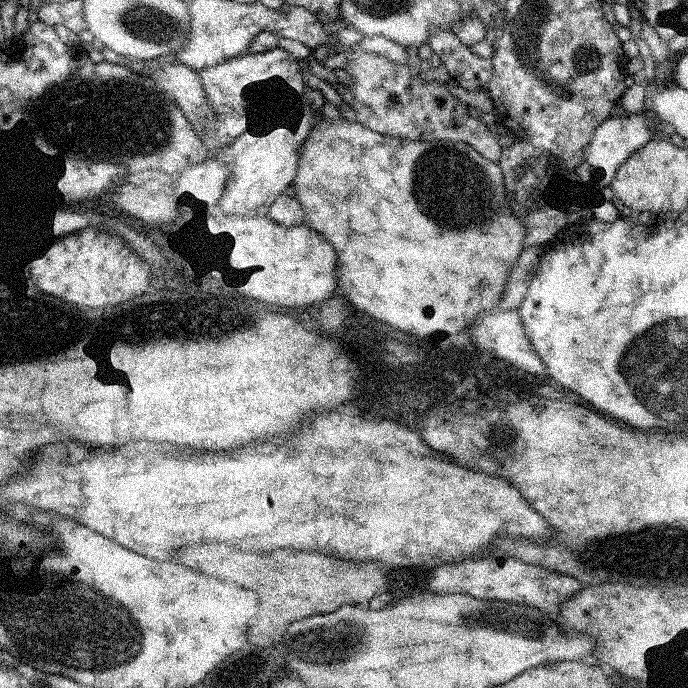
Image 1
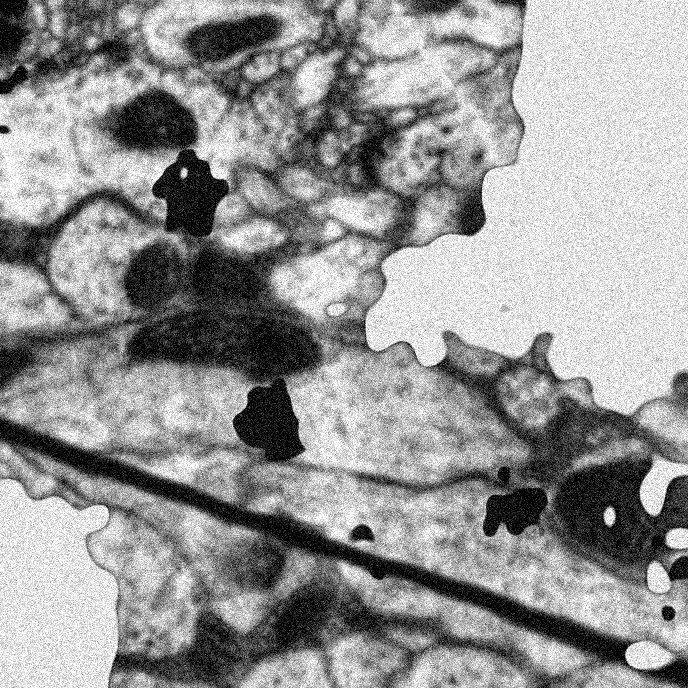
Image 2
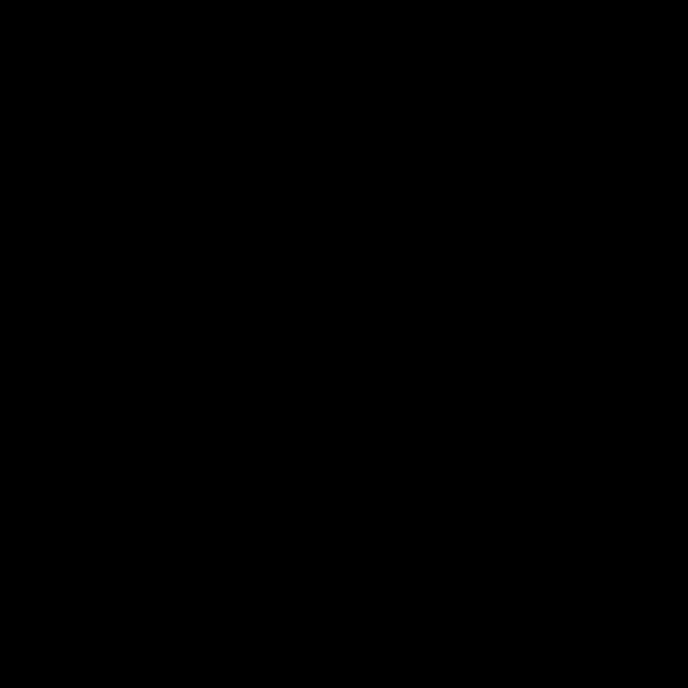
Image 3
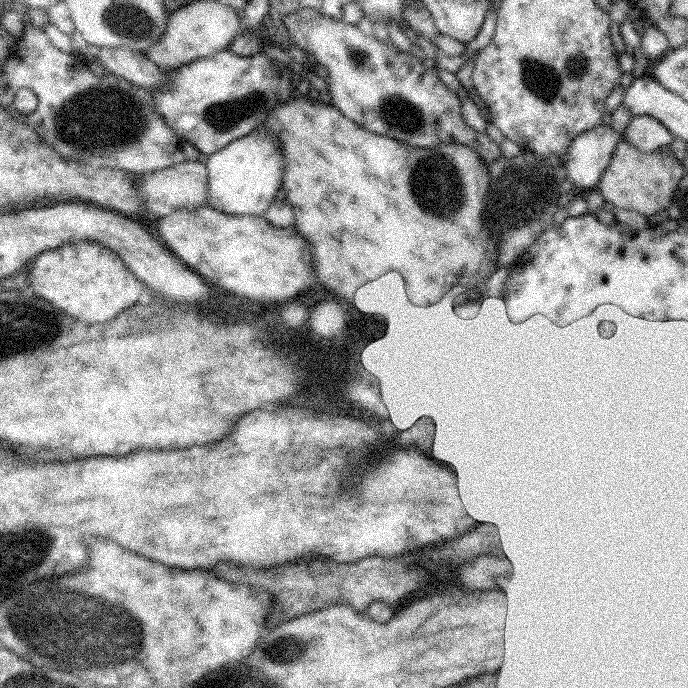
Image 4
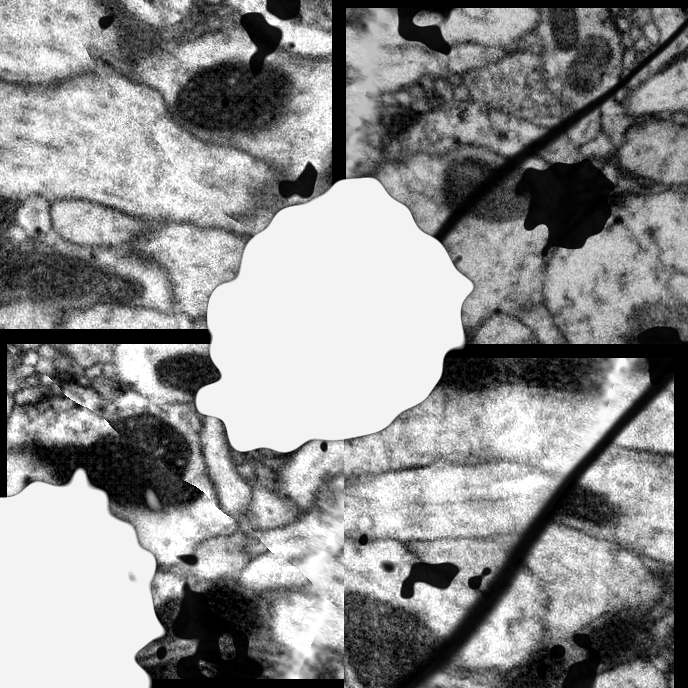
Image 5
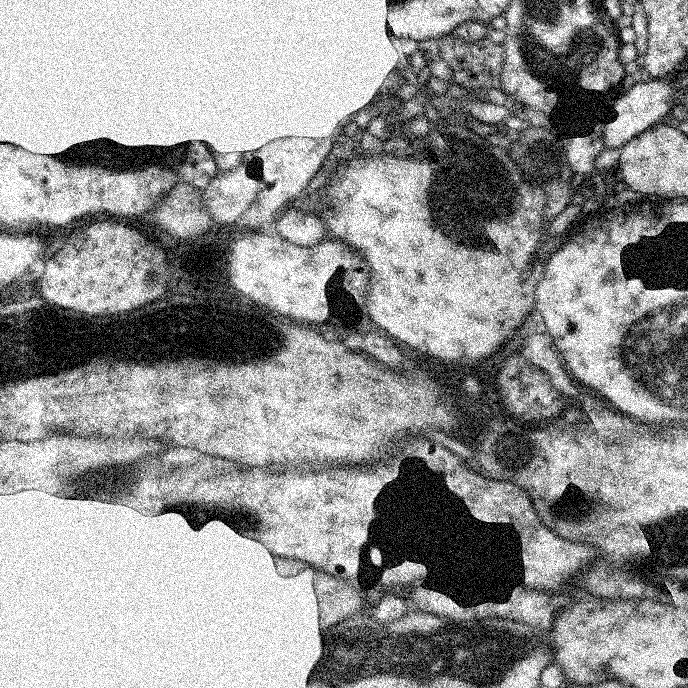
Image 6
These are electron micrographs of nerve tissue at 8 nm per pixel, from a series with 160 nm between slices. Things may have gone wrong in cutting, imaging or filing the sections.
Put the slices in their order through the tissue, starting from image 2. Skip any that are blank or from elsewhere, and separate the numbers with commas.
2, 5, 6, 1, 4

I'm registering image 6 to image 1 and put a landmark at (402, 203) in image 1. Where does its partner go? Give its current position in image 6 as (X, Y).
(408, 217)

